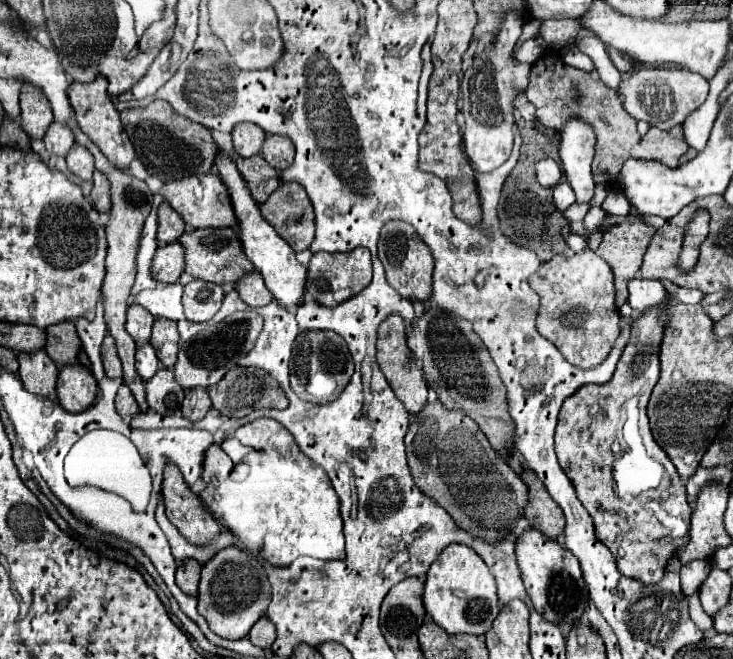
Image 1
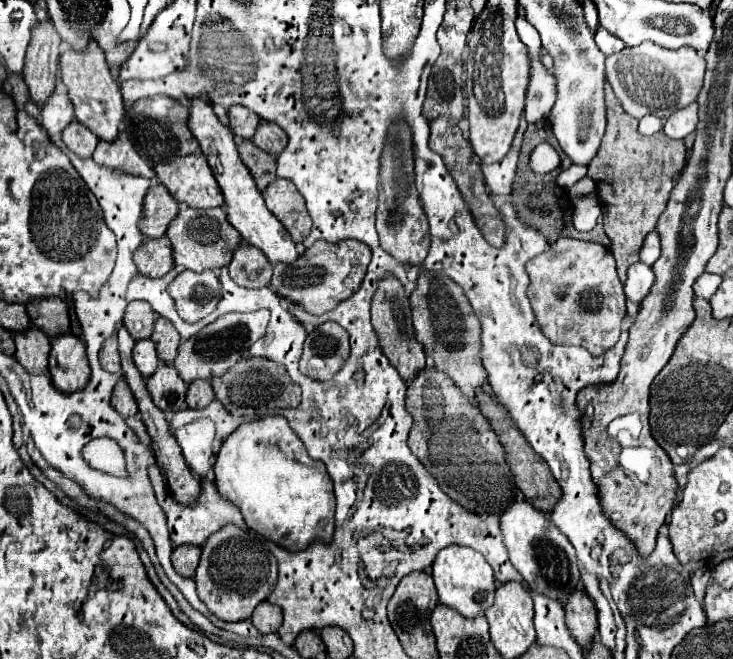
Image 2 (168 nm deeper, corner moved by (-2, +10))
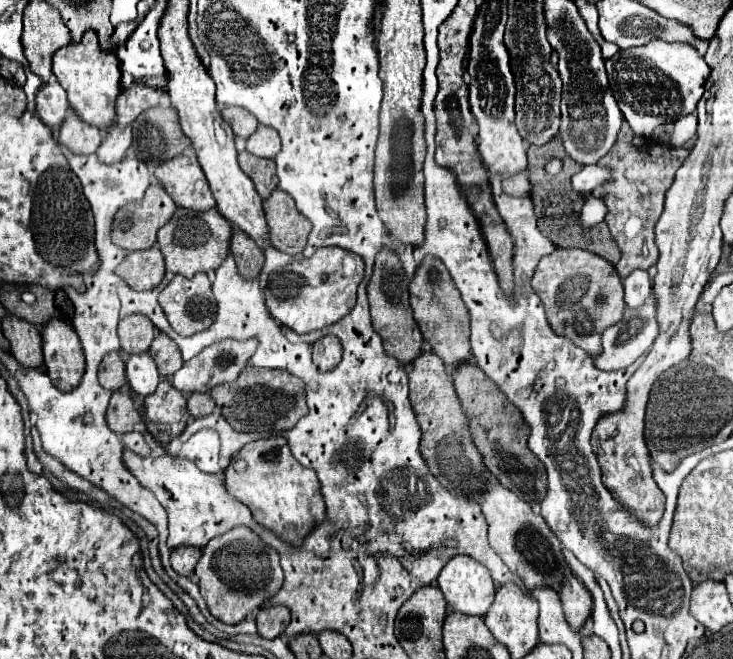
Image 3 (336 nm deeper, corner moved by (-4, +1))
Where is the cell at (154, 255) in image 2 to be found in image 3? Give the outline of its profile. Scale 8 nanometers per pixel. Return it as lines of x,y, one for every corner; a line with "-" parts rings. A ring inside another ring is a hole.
156,245
146,251
134,251
126,255
114,273
136,291
154,289
164,279
164,257

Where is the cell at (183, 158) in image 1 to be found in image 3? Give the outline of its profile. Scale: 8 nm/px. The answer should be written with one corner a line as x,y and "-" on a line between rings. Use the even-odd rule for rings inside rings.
174,107
146,109
134,123
134,151
144,163
160,165
190,145
182,133

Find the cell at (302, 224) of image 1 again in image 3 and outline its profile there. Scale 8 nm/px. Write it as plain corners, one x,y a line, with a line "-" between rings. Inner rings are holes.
274,189
274,193
264,201
264,213
270,231
270,245
282,253
300,255
306,247
312,225
302,217
302,213
298,213
288,193

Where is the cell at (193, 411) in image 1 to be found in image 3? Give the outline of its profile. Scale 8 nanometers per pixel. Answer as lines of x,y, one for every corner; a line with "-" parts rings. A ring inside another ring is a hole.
192,393
188,397
188,411
192,417
204,417
214,411
216,403
208,393

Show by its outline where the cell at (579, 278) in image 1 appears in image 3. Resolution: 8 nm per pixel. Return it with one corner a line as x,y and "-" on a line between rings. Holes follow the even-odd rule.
556,249
542,257
532,277
532,289
542,297
550,327
586,349
592,357
602,353
602,331
622,319
622,279
616,269
602,257
584,249

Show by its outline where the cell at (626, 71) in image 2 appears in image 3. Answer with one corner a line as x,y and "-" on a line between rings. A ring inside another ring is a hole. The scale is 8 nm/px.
652,39
642,47
618,51
606,59
606,71
624,119
638,137
646,139
652,135
654,127
672,125
678,117
690,115
710,77
710,67
692,45
668,43
662,39

